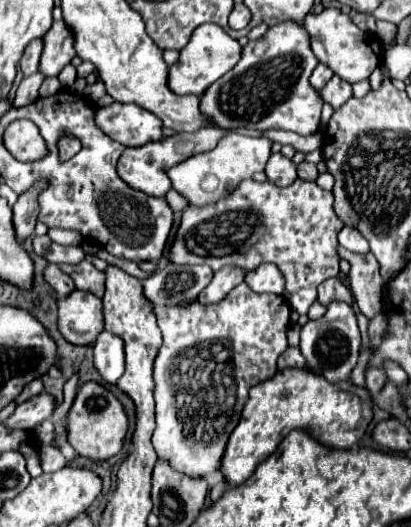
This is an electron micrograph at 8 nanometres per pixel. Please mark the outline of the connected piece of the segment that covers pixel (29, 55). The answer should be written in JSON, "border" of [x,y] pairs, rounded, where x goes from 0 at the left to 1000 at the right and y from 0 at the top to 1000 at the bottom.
{"border":[[[80,76],[80,80],[61,91],[56,110],[51,110],[51,121],[46,121],[56,144],[71,144],[71,140],[85,140],[85,137],[90,137],[100,95],[105,95],[105,80],[100,80],[100,76]]]}

